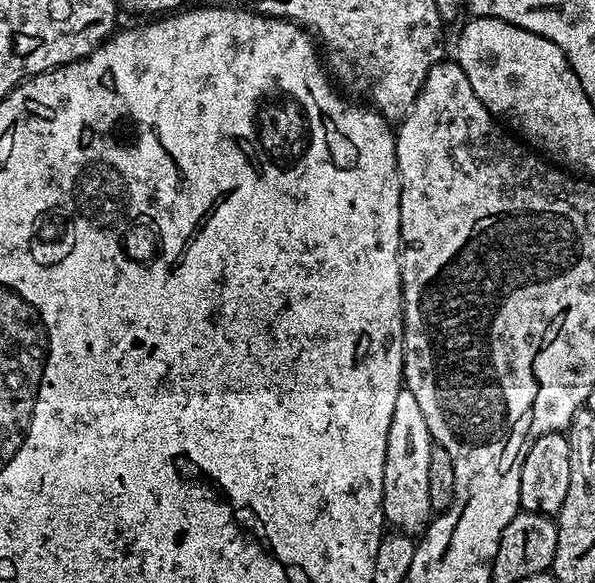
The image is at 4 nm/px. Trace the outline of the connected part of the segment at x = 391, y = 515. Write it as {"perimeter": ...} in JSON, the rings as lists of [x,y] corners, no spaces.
{"perimeter":[[[402,388],[394,404],[390,436],[386,438],[386,472],[382,492],[384,521],[399,533],[423,535],[434,517],[430,504],[430,452],[433,445],[430,428],[426,428],[426,419],[422,416],[422,408],[418,408],[418,400],[414,400],[407,388]]]}

